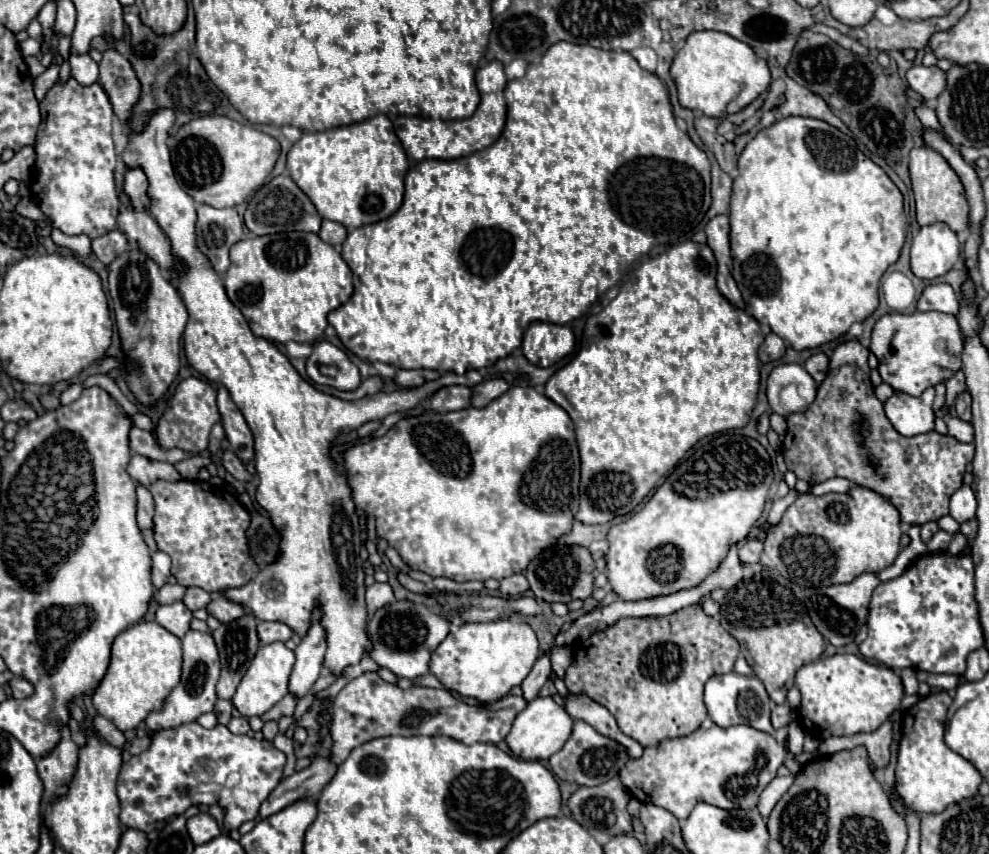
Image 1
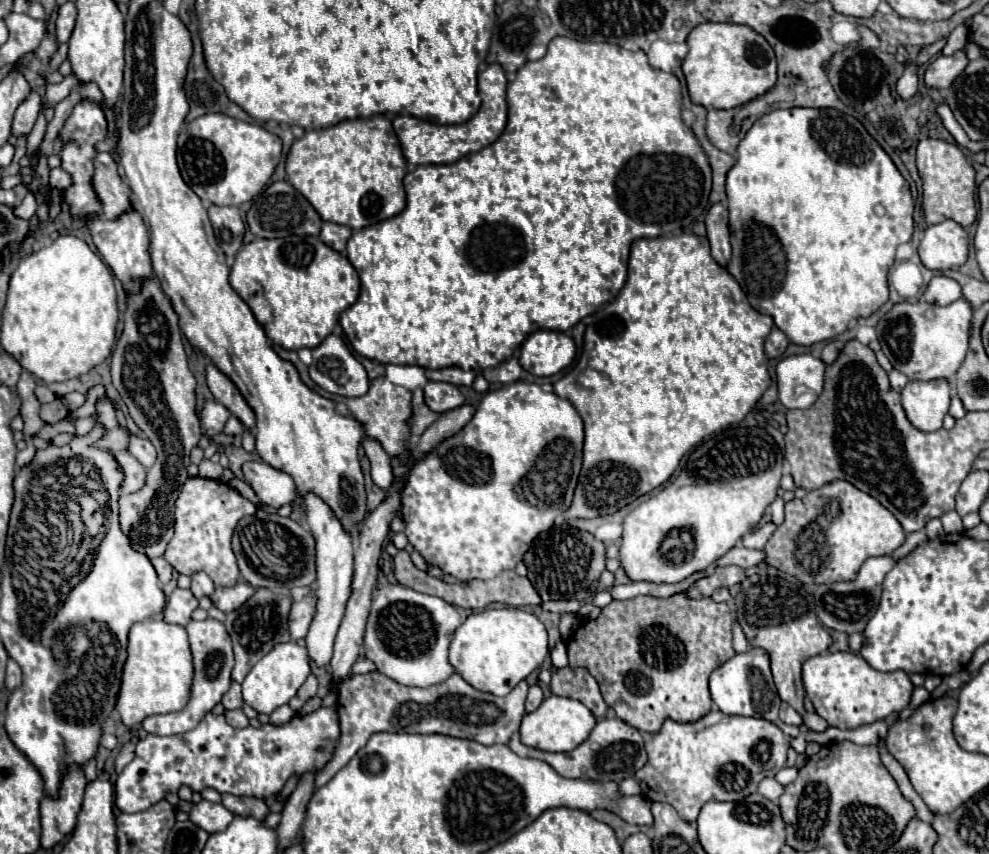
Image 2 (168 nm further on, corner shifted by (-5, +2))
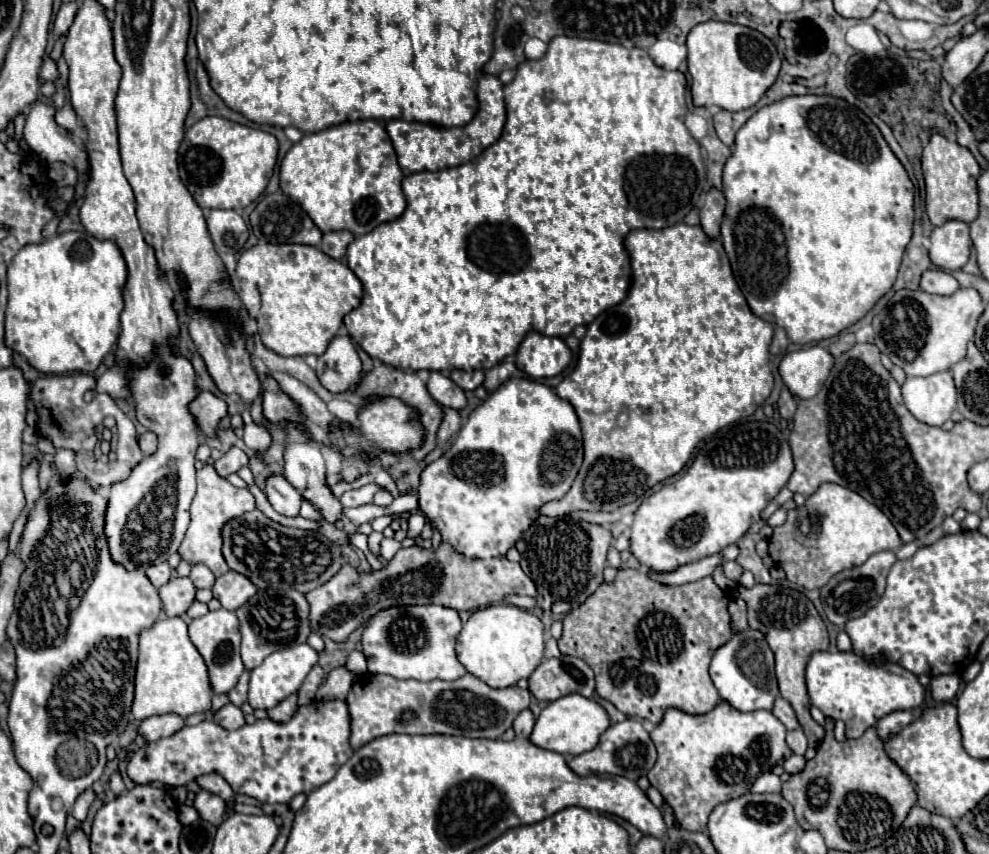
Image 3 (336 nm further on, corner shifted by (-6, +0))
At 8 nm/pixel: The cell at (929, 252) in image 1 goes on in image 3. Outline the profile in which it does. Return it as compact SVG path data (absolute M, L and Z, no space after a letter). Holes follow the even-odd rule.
M949 220L931 232L931 262L941 270L961 270L971 254L969 224Z

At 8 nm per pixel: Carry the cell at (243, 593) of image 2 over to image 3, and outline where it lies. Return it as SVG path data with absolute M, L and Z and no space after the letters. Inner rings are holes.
M229 570L227 574L221 574L213 584L213 596L227 610L237 610L253 594L255 594L253 582L249 578L243 578L243 574L239 574L235 570Z

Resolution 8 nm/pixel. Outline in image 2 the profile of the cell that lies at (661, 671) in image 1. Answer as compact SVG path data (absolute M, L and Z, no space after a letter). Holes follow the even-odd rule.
M676 594L668 600L652 596L636 596L632 600L612 600L596 620L582 624L568 640L570 666L586 668L598 682L606 704L620 720L640 732L656 734L666 718L688 724L696 722L712 710L708 678L726 660L734 658L732 646L732 614L728 604L718 604L712 598L690 600Z

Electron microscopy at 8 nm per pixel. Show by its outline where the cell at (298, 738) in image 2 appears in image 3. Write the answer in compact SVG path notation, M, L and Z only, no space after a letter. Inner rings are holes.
M319 700L307 706L301 706L289 722L273 722L271 718L255 720L255 724L245 724L239 730L223 730L219 724L203 720L195 726L183 726L175 734L161 738L157 742L147 744L147 748L139 748L133 752L127 774L137 784L149 784L153 780L171 786L183 786L185 782L195 780L207 772L219 772L233 788L235 794L247 794L259 802L269 804L289 804L297 794L309 794L315 788L329 782L339 770L341 762L347 762L353 754L349 736L351 736L351 716L345 700Z

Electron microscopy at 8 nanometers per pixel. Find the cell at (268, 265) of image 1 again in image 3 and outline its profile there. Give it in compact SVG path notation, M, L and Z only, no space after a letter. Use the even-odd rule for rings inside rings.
M257 244L237 260L237 288L243 308L259 326L265 348L283 356L323 354L343 324L343 316L355 310L363 298L363 286L345 262L333 260L315 246L303 244Z

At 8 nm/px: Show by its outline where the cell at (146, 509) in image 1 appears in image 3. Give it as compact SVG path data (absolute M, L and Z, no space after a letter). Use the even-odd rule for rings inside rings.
M75 372L75 374L51 374L51 376L39 376L33 386L29 398L35 404L37 410L37 434L45 440L49 440L55 448L67 448L75 452L77 468L85 474L89 482L97 482L103 490L107 490L111 484L125 480L131 470L143 460L143 452L139 450L137 438L135 438L135 426L133 422L121 412L121 408L115 404L115 400L107 394L95 392L91 402L85 402L85 392L95 392L95 378L91 374ZM113 416L117 422L117 448L113 456L103 456L99 450L99 438L97 428L101 422Z

